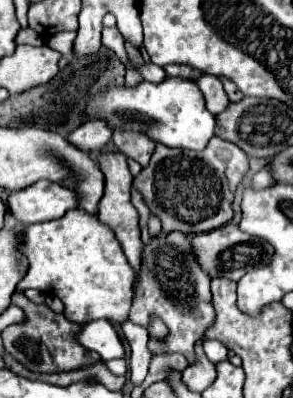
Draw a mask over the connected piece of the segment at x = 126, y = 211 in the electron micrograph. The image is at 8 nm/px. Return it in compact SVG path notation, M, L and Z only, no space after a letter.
M102 151L100 157L98 157L98 163L100 163L100 169L104 171L104 177L106 177L106 189L104 189L104 197L100 199L100 205L98 205L98 219L108 225L114 233L116 233L116 239L120 241L122 249L124 249L124 255L128 259L128 263L134 267L134 271L140 269L140 255L142 255L142 249L144 249L144 243L140 239L140 227L138 227L138 211L134 209L134 205L130 203L130 185L132 185L132 175L128 171L128 157L122 153L122 151Z

